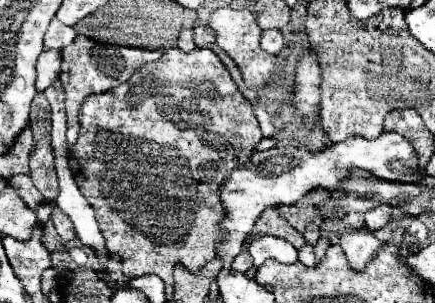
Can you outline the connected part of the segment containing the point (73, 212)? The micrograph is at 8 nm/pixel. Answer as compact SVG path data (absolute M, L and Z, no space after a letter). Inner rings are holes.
M56 81L54 85L50 85L46 91L46 97L50 101L50 107L52 107L52 147L54 147L54 155L56 155L56 175L58 175L58 181L60 181L60 195L56 197L56 207L60 207L74 223L74 229L76 229L76 235L78 239L82 241L82 245L90 247L96 255L96 259L100 261L100 265L106 265L112 261L110 253L106 251L104 247L104 239L102 239L102 231L96 223L96 217L94 217L94 209L86 203L86 199L80 195L78 191L78 185L74 181L74 175L68 167L68 149L66 149L66 113L64 113L64 91L62 91L62 83Z

